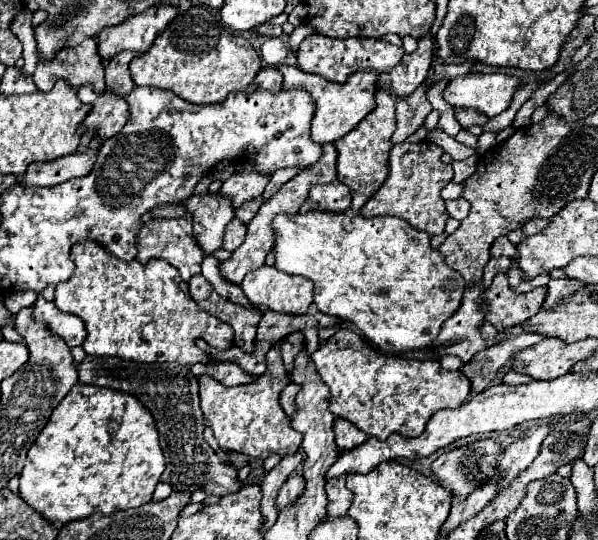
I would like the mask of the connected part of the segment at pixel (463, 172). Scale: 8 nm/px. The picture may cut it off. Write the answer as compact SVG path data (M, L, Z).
M474 154L474 156L470 156L470 158L462 160L462 162L452 162L452 168L454 168L452 182L464 182L466 178L470 178L474 174L474 170L476 170L476 160L478 160L478 156Z

